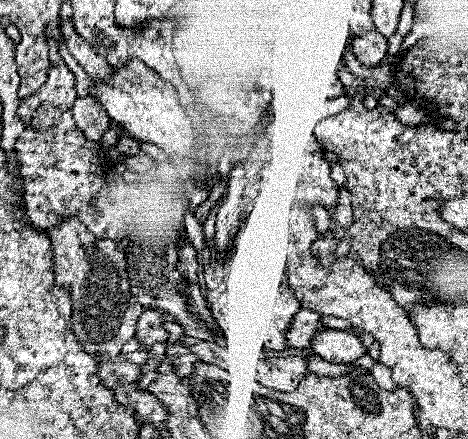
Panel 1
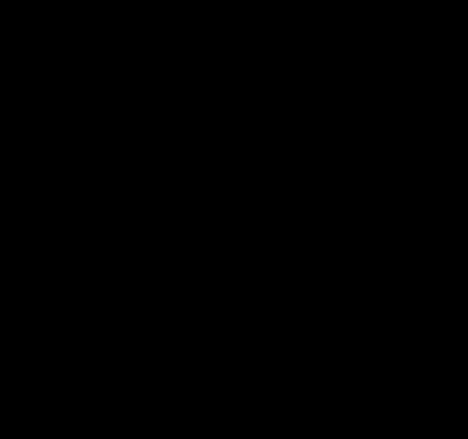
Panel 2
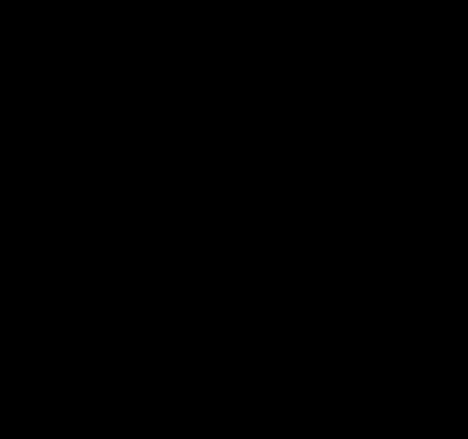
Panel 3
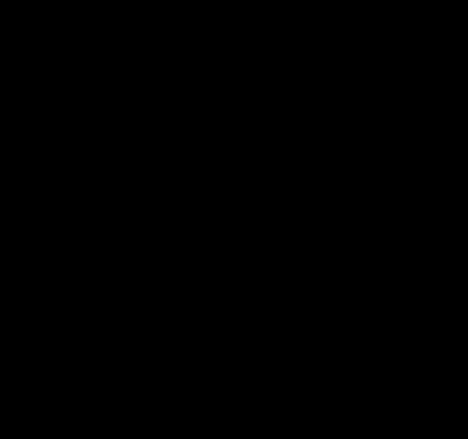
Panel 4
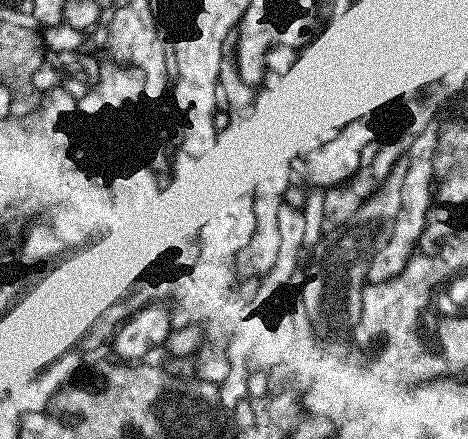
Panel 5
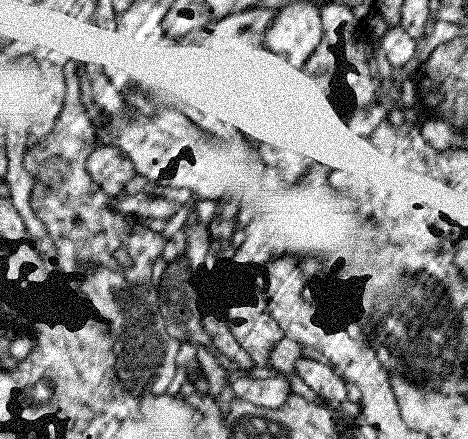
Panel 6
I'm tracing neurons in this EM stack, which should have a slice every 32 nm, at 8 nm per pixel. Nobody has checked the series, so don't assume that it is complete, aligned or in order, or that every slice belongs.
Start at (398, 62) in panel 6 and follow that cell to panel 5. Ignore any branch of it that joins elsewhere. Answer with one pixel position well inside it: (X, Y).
(79, 14)

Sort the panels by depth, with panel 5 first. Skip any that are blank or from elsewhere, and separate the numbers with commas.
5, 6, 1

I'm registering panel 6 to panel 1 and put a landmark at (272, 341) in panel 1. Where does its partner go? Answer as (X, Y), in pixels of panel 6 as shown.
(262, 361)

